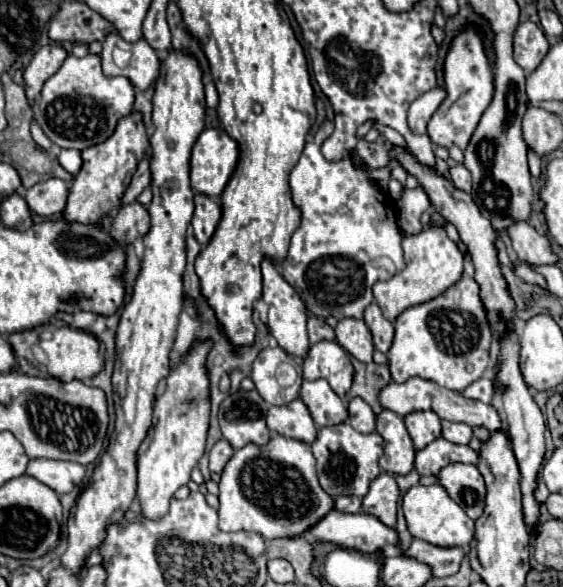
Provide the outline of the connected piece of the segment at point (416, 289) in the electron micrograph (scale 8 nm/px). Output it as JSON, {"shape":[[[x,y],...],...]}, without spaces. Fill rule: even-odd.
{"shape":[[[429,227],[423,229],[419,235],[405,237],[403,251],[407,263],[405,269],[393,275],[389,281],[377,281],[373,285],[373,297],[389,321],[395,321],[397,315],[407,307],[435,299],[451,285],[455,285],[463,275],[463,253],[441,227]]]}

